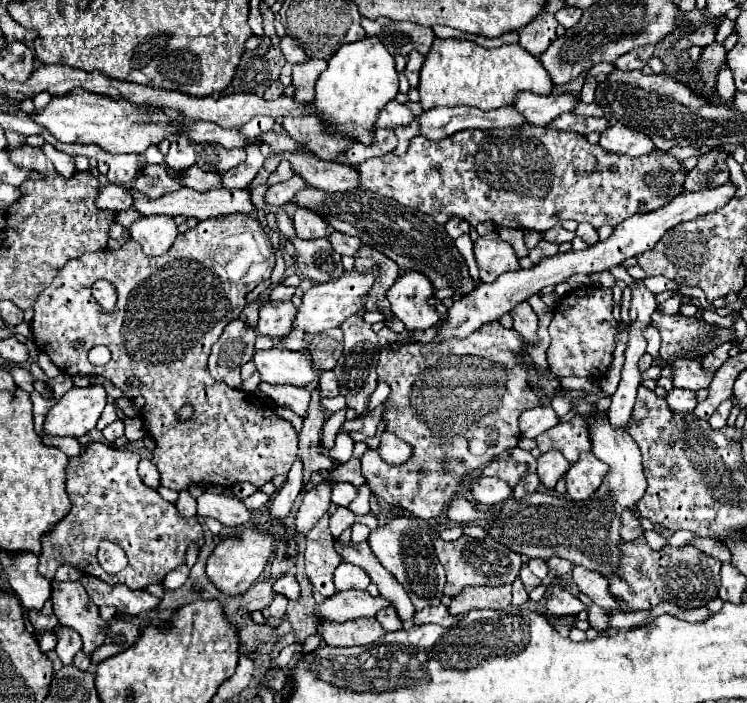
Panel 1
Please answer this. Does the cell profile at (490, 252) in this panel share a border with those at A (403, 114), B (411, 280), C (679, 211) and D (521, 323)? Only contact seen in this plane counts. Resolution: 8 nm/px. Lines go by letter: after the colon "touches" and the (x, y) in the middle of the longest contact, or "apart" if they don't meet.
A: apart
B: apart
C: touches (500, 274)
D: apart

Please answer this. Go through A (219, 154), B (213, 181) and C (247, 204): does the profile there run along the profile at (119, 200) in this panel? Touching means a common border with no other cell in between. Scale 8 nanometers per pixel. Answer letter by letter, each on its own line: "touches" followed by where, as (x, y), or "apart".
A: apart
B: apart
C: touches (132, 195)

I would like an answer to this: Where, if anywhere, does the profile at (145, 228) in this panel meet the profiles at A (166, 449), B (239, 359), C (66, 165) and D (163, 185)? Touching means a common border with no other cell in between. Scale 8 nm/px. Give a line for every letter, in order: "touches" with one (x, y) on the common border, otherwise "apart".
A: touches (153, 255)
B: apart
C: apart
D: apart

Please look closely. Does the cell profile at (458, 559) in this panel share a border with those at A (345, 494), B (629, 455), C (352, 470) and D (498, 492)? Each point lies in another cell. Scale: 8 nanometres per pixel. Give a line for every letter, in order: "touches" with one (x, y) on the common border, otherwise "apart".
A: apart
B: touches (506, 546)
C: apart
D: apart

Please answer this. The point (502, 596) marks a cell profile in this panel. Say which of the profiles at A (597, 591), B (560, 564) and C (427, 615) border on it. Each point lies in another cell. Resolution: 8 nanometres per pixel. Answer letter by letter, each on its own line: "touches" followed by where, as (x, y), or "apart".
A: apart
B: apart
C: touches (451, 613)

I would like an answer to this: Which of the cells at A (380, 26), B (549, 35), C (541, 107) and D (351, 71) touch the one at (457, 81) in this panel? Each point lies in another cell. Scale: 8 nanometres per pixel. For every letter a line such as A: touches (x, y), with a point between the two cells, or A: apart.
A: touches (430, 46)
B: touches (527, 51)
C: touches (528, 91)
D: apart

